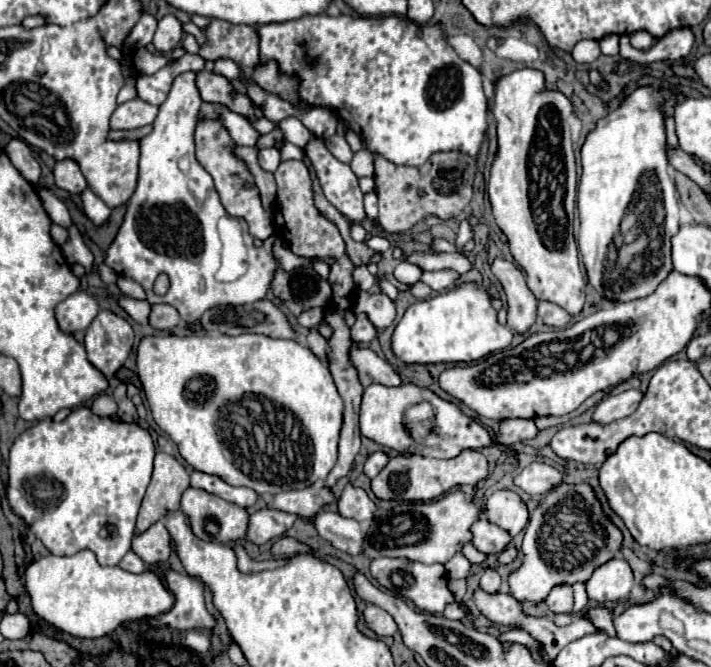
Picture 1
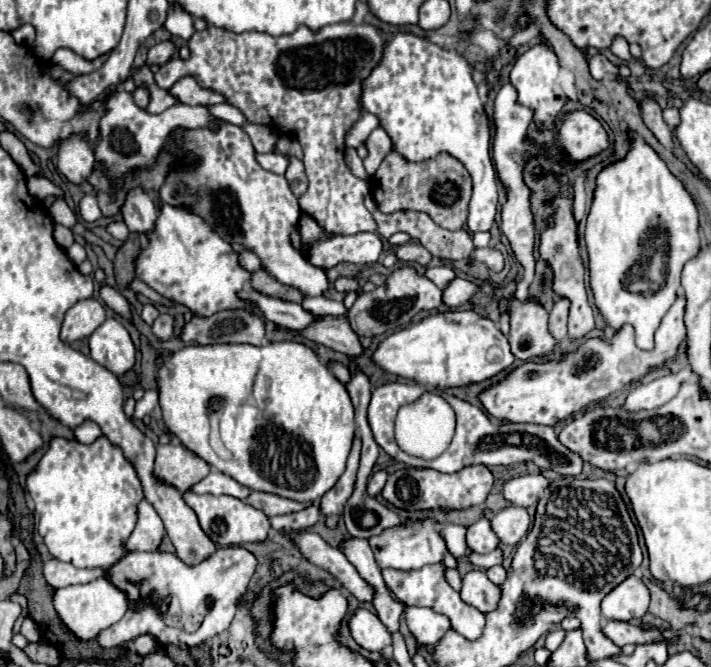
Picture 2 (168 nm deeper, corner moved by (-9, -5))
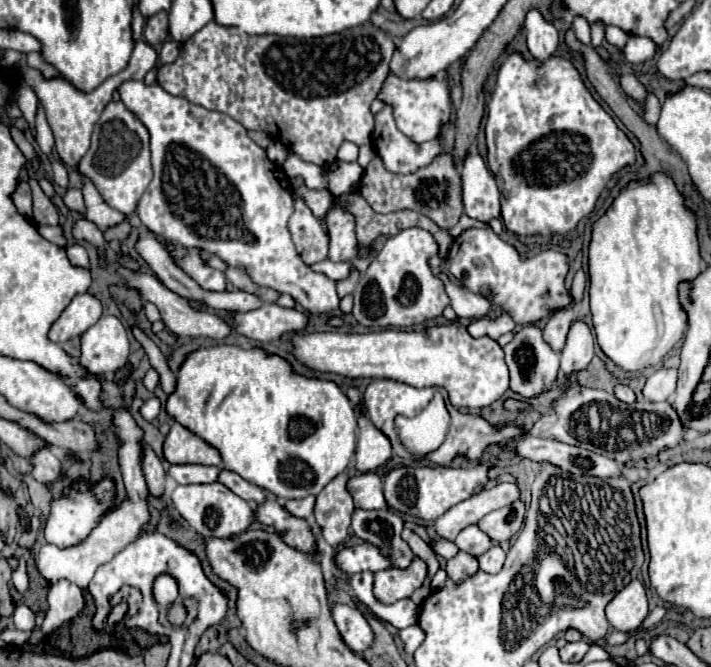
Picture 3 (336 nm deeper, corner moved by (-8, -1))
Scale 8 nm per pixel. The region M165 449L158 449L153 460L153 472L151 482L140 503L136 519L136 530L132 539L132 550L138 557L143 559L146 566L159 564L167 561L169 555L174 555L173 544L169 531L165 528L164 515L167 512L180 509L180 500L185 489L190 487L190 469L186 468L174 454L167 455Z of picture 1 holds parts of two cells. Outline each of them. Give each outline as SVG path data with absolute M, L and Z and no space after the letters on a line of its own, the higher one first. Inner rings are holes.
M158 449L155 452L151 482L148 483L136 519L136 530L141 532L146 531L148 527L151 527L152 523L156 523L156 520L164 520L164 515L166 515L167 512L180 509L181 497L185 489L190 487L190 469L180 463L177 455L174 454L174 456L171 457L171 455L163 453L166 451L165 449Z
M156 520L146 531L135 530L132 550L143 559L147 567L165 562L169 555L174 555L171 535L165 528L164 520Z

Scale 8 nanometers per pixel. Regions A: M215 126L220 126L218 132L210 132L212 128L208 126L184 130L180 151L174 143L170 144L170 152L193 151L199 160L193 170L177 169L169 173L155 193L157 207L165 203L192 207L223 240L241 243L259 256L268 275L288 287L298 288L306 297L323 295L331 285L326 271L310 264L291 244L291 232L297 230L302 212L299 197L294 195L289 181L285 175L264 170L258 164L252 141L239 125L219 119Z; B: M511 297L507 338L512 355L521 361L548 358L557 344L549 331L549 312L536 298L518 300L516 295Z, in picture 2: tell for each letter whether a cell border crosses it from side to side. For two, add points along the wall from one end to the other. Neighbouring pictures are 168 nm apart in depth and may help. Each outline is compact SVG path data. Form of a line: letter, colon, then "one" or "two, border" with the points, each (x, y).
A: one
B: one

